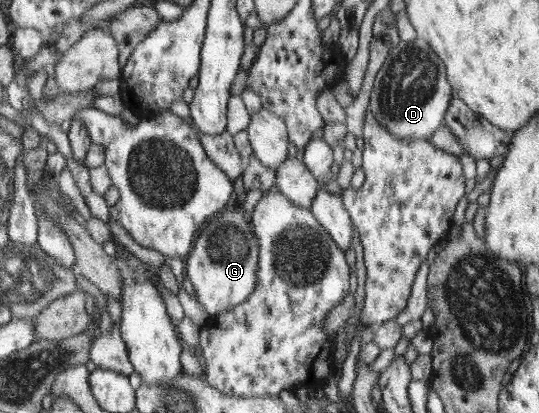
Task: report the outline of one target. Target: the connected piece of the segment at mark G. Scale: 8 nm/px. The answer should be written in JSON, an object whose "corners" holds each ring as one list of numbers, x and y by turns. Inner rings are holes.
{"corners":[[233,203,213,216,197,234,193,249,184,261,184,273,194,286,197,300,210,316,218,316,242,305,257,287,260,247,248,225,248,217,238,208]]}

